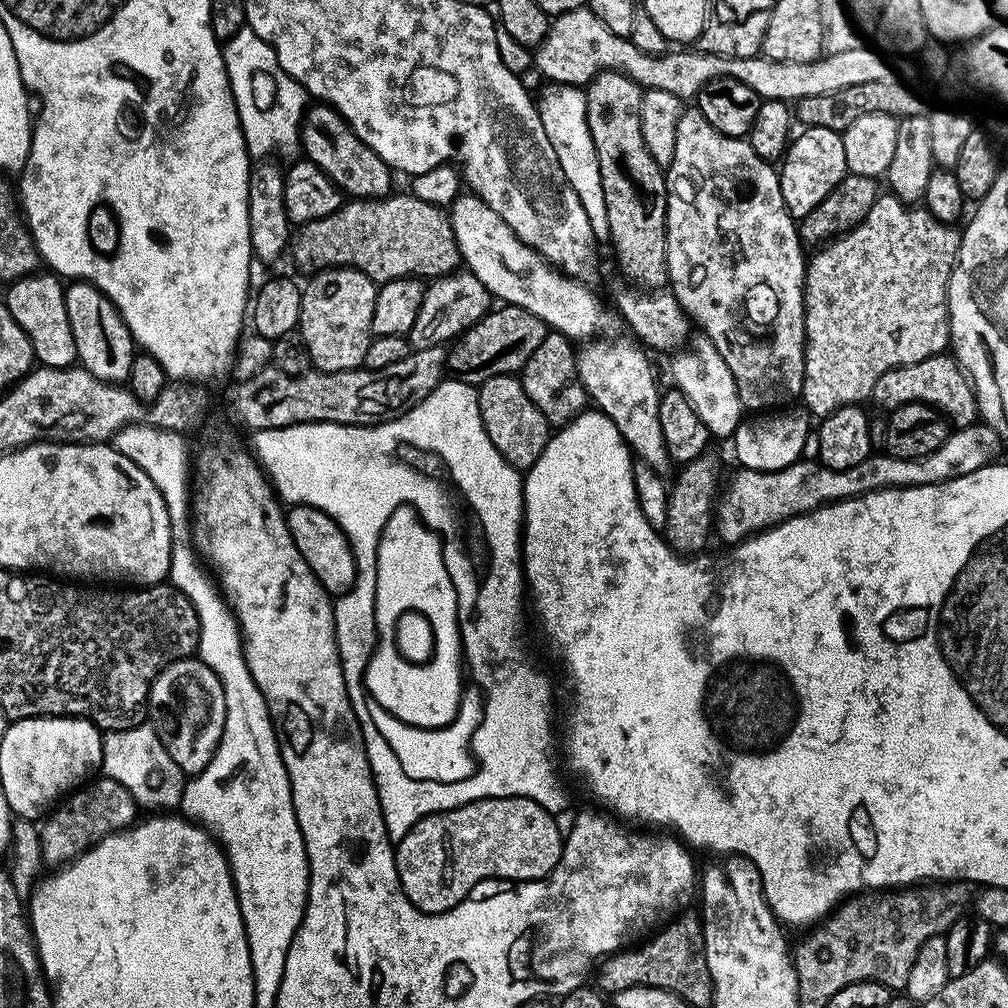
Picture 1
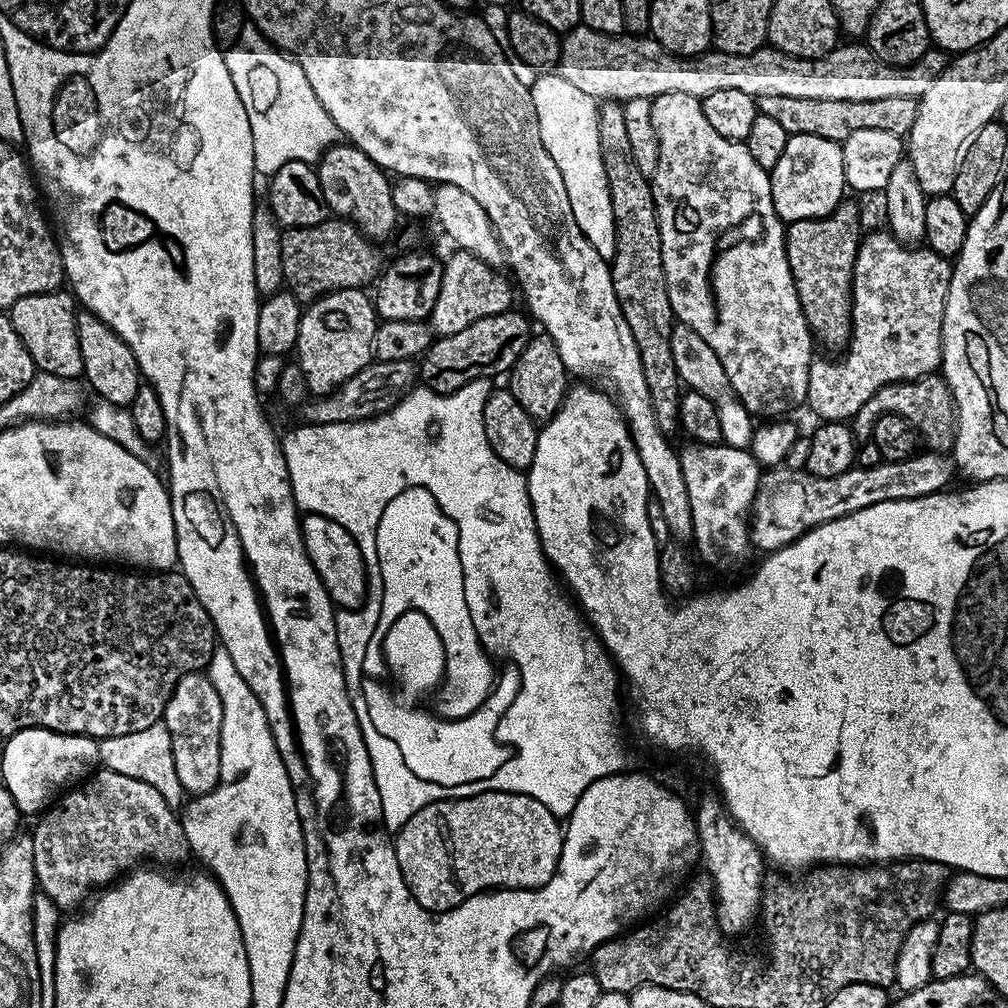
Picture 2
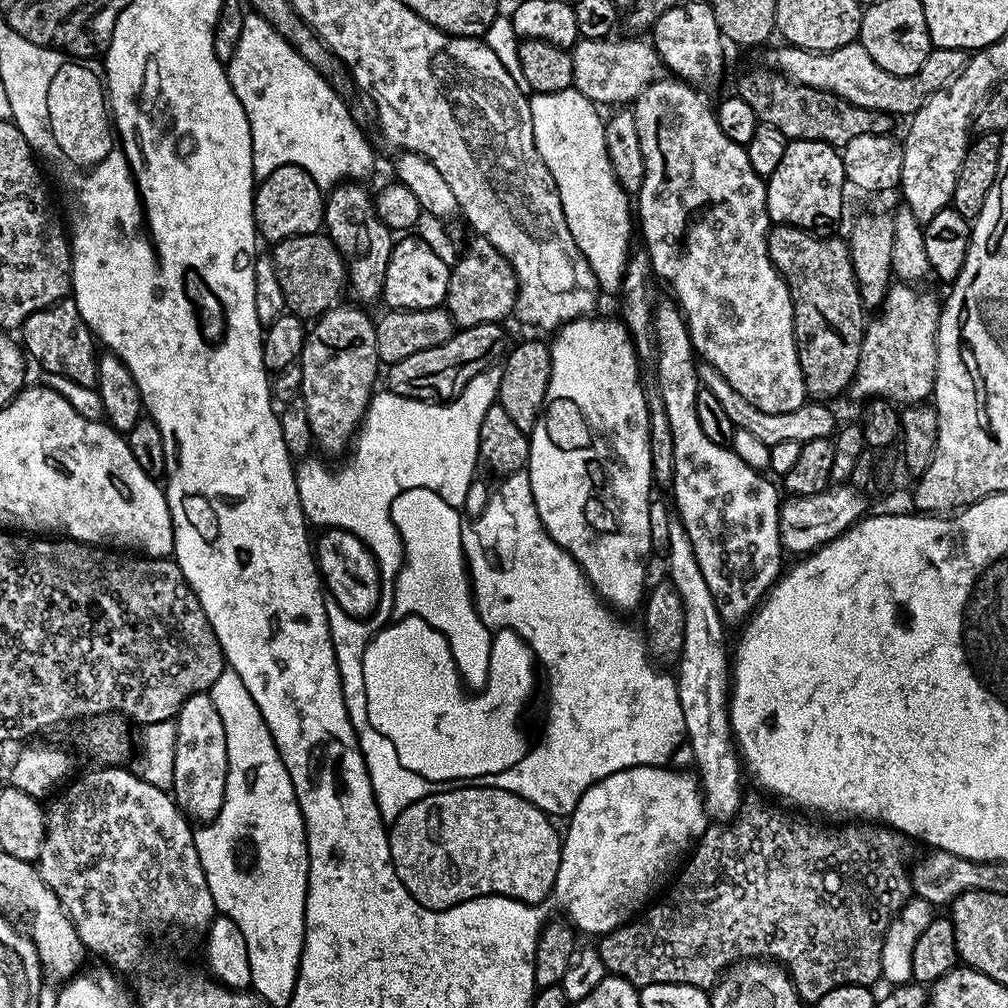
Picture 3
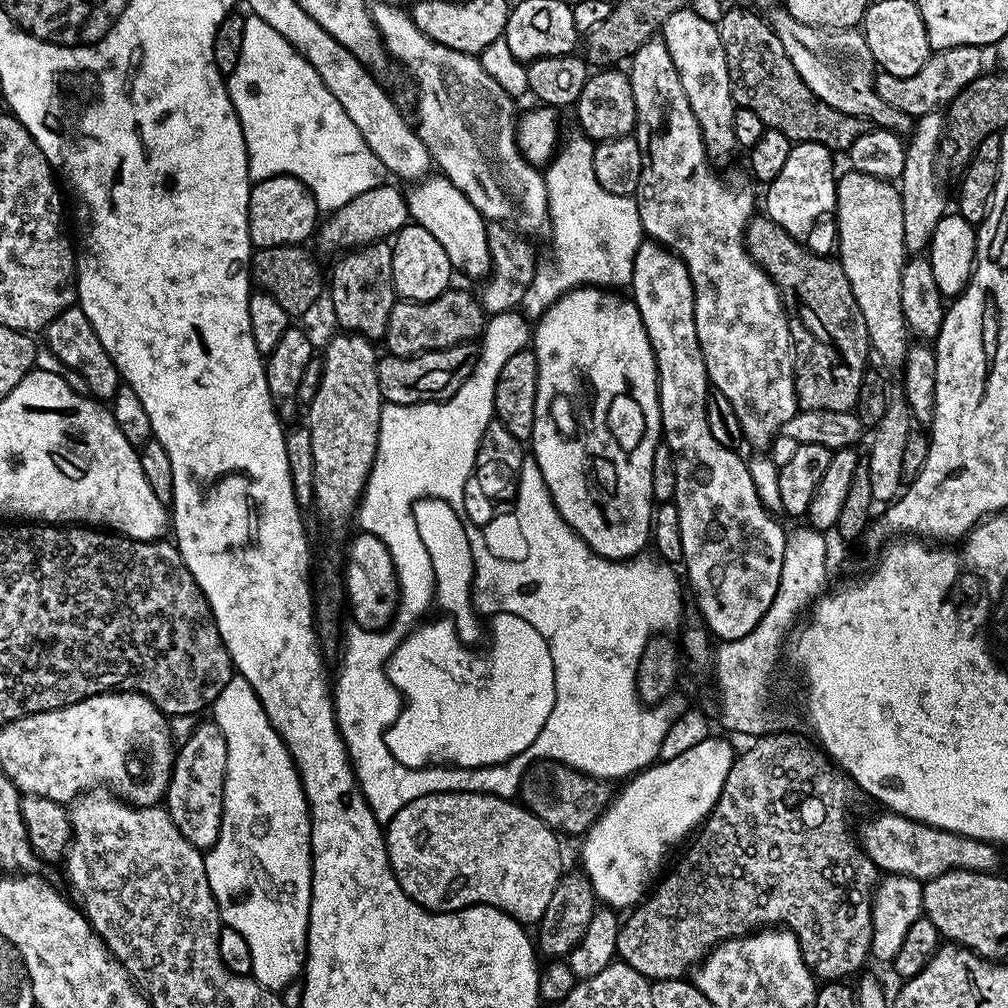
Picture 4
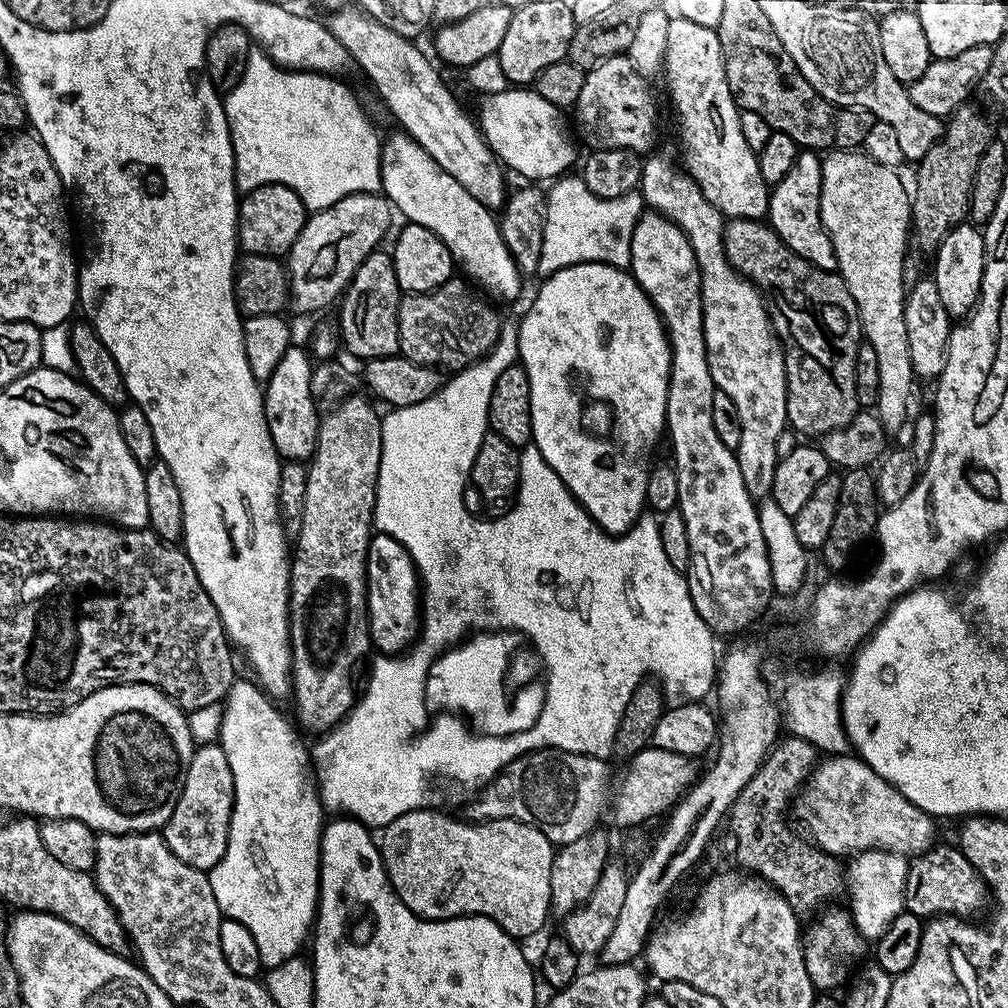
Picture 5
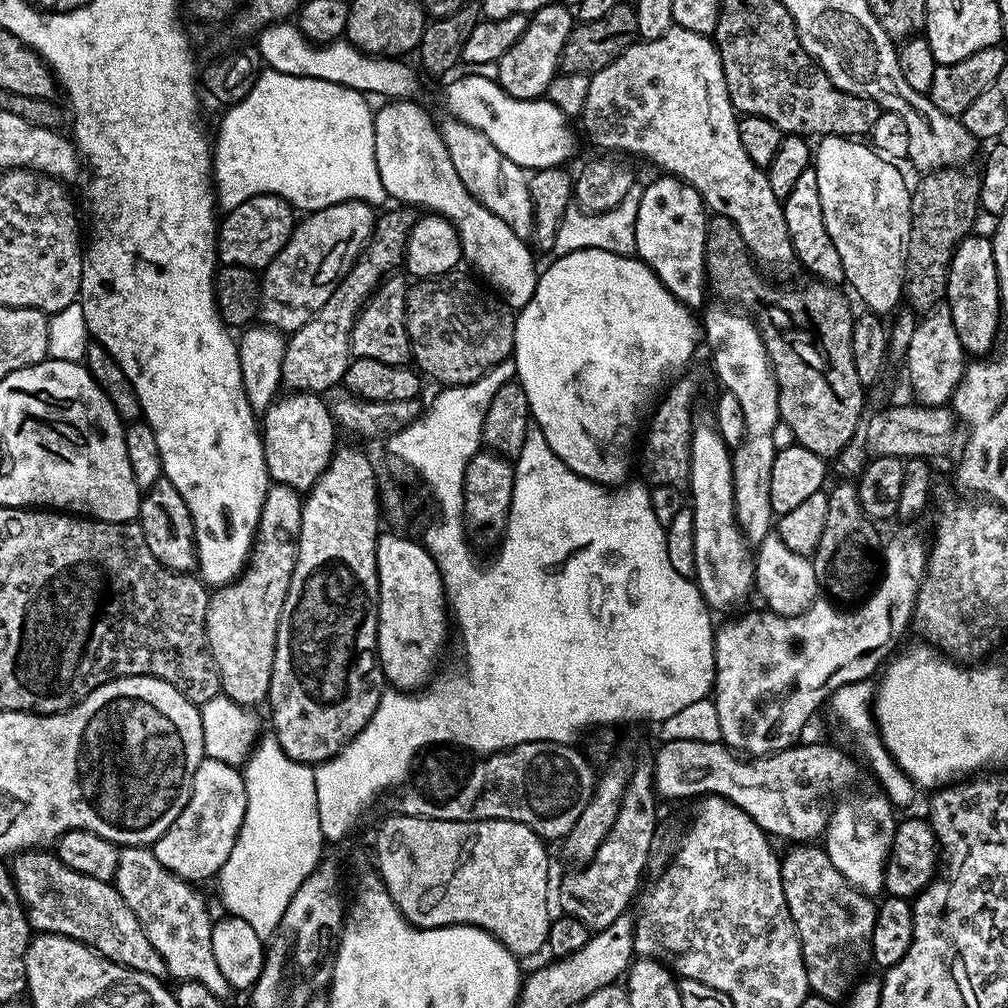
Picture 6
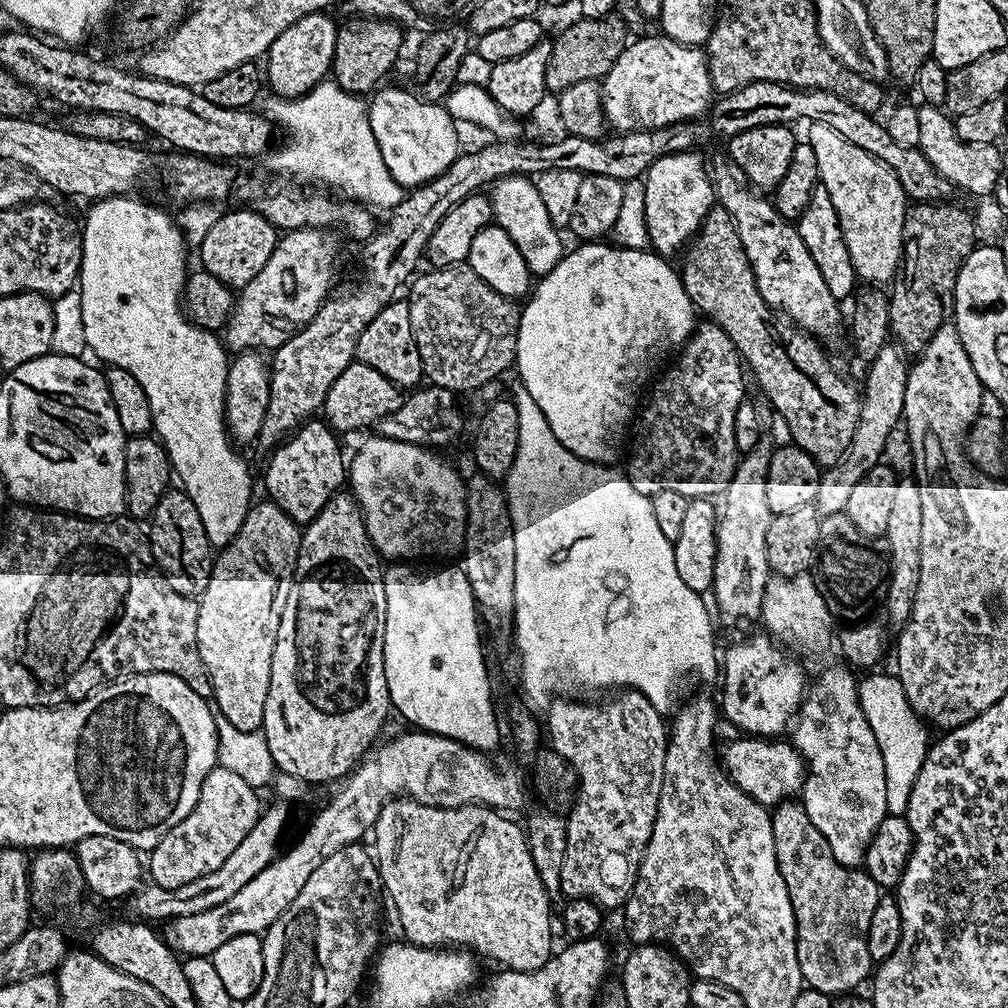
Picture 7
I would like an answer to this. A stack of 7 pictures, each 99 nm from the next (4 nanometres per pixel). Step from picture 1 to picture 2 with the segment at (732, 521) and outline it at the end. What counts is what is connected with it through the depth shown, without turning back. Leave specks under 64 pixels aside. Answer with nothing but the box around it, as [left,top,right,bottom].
[750,451,954,553]

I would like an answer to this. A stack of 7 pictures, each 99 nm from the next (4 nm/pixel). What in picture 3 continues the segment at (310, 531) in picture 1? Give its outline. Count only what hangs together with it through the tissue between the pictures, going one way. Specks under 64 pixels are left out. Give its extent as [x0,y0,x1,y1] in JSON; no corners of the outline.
[315,527,380,618]

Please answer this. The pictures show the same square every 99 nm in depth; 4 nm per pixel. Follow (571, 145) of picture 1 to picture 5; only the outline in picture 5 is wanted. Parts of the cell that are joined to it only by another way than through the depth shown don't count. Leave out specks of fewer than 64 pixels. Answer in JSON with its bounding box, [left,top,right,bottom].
[537,177,644,276]

